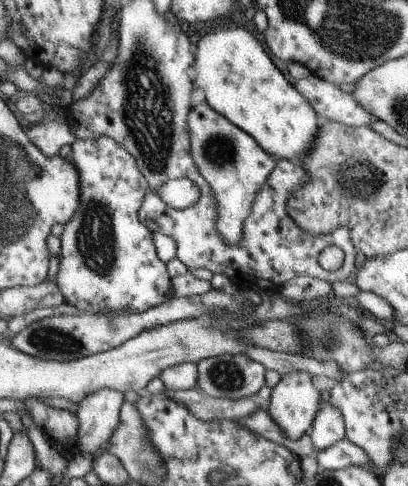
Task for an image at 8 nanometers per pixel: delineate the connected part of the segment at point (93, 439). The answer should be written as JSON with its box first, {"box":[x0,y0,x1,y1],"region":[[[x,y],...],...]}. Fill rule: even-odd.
{"box":[77,387,124,455],"region":[[[104,387],[81,402],[77,412],[82,422],[78,451],[98,455],[105,450],[120,426],[124,400],[124,391]]]}

